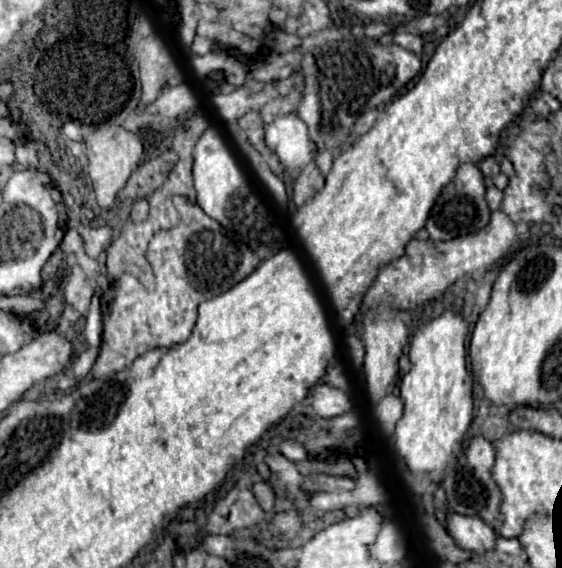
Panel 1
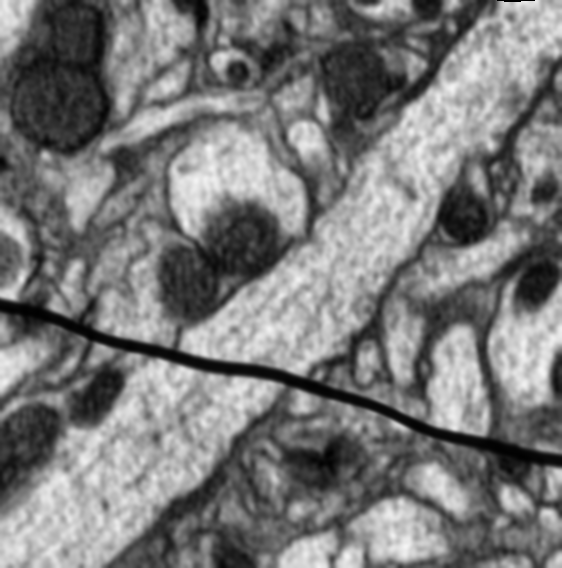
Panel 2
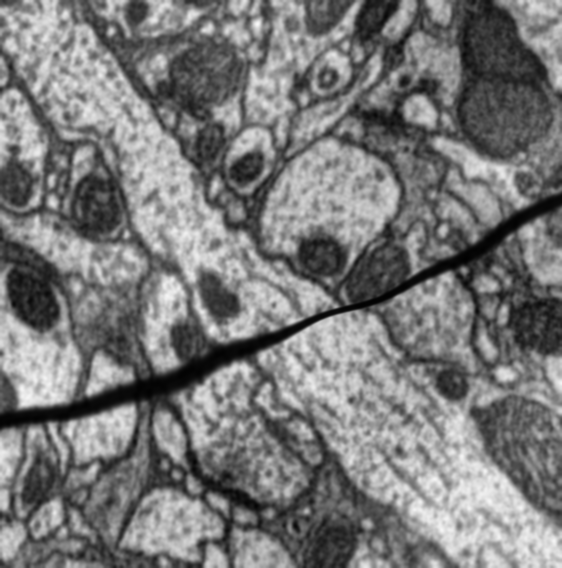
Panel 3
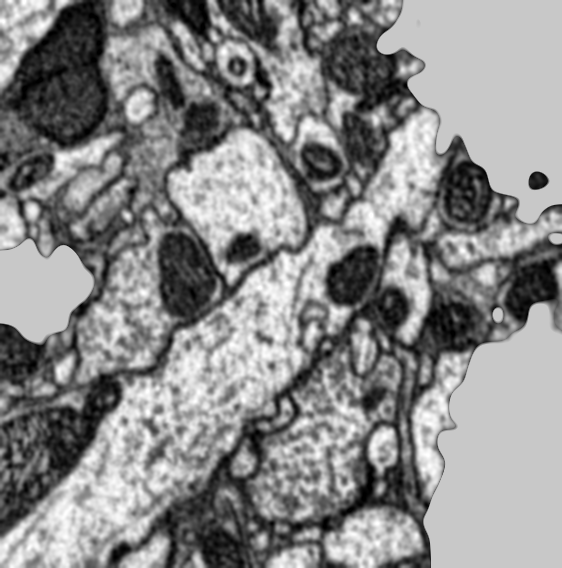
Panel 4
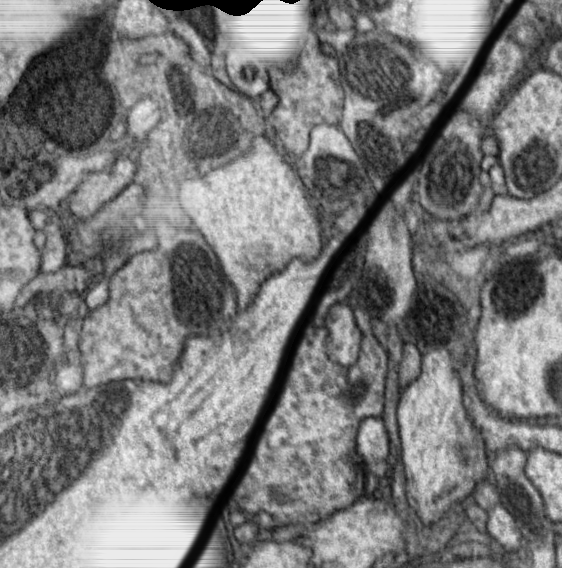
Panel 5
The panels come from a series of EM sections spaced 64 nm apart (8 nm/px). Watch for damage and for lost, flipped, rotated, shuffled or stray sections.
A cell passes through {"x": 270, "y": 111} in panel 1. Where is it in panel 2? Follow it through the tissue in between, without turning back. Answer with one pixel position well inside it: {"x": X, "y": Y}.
{"x": 294, "y": 99}

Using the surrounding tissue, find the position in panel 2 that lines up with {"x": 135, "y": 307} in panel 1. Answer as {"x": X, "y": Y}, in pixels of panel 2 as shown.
{"x": 116, "y": 329}

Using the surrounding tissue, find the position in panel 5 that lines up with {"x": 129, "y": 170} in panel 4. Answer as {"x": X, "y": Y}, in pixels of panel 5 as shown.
{"x": 139, "y": 176}

